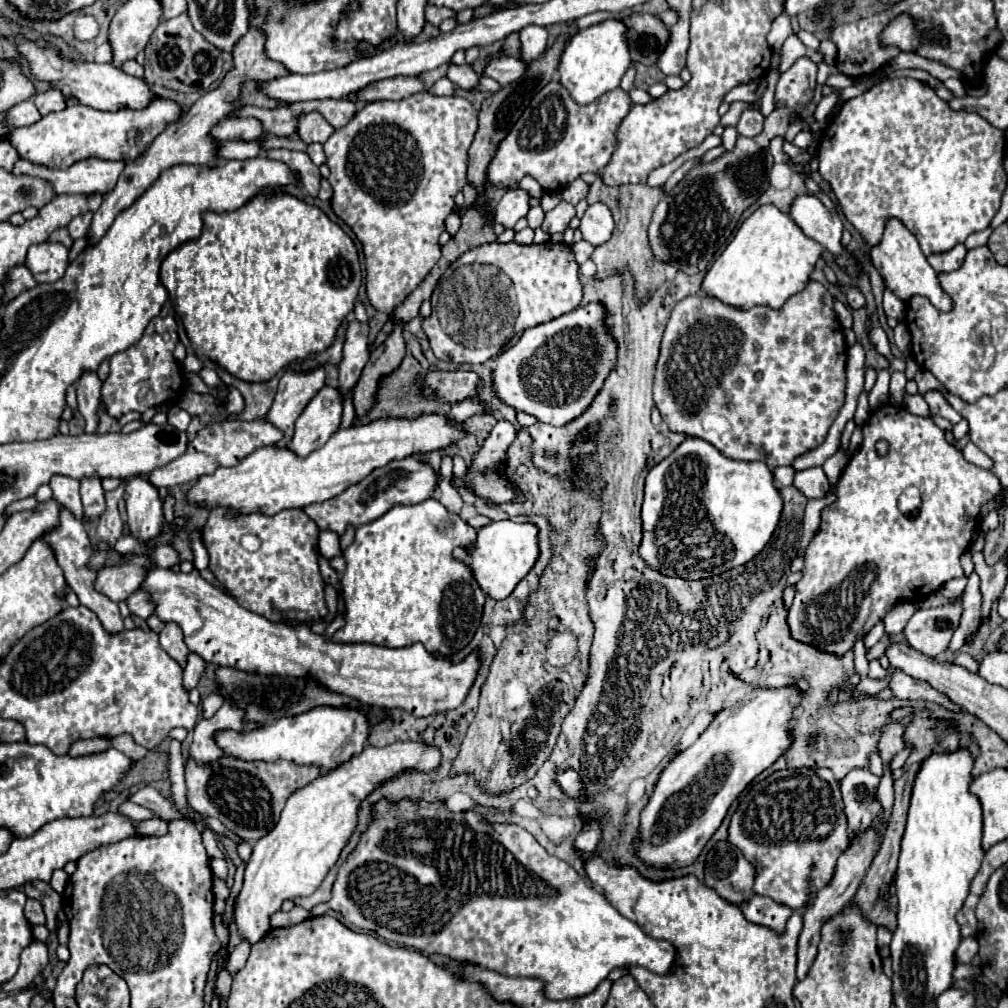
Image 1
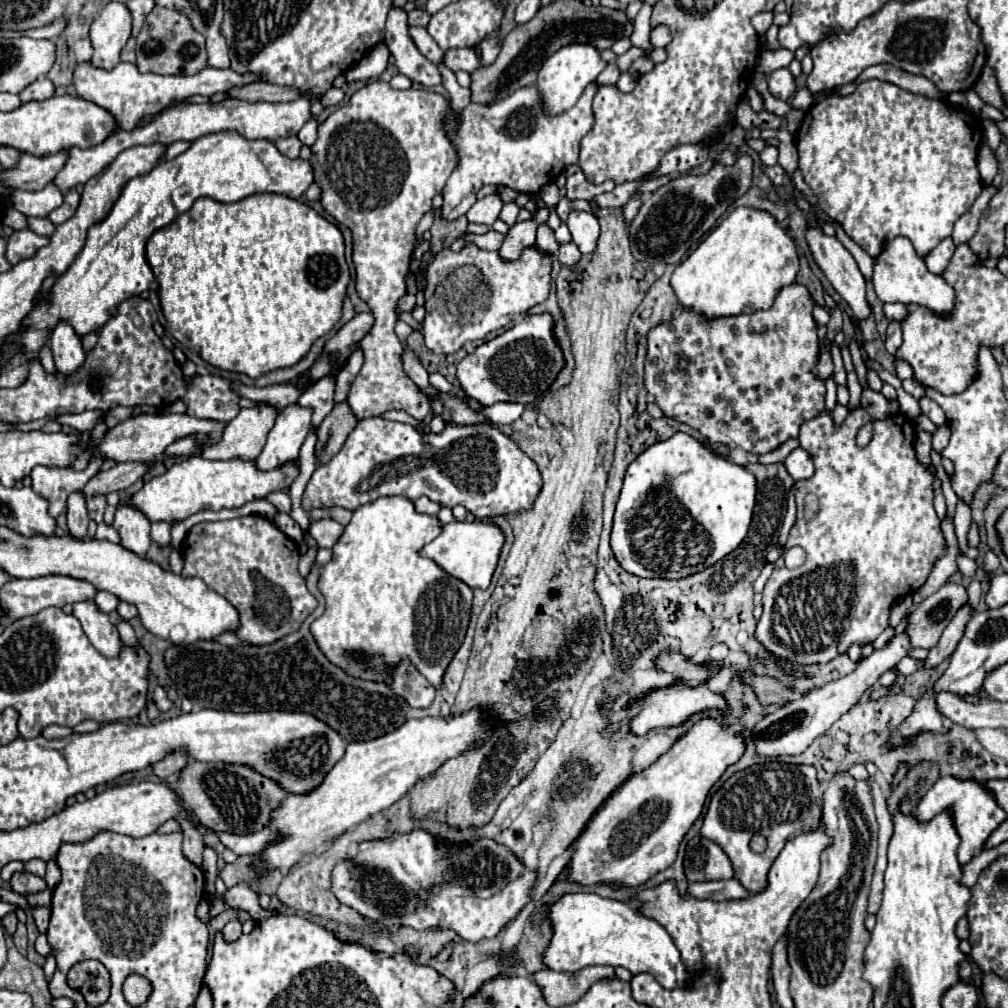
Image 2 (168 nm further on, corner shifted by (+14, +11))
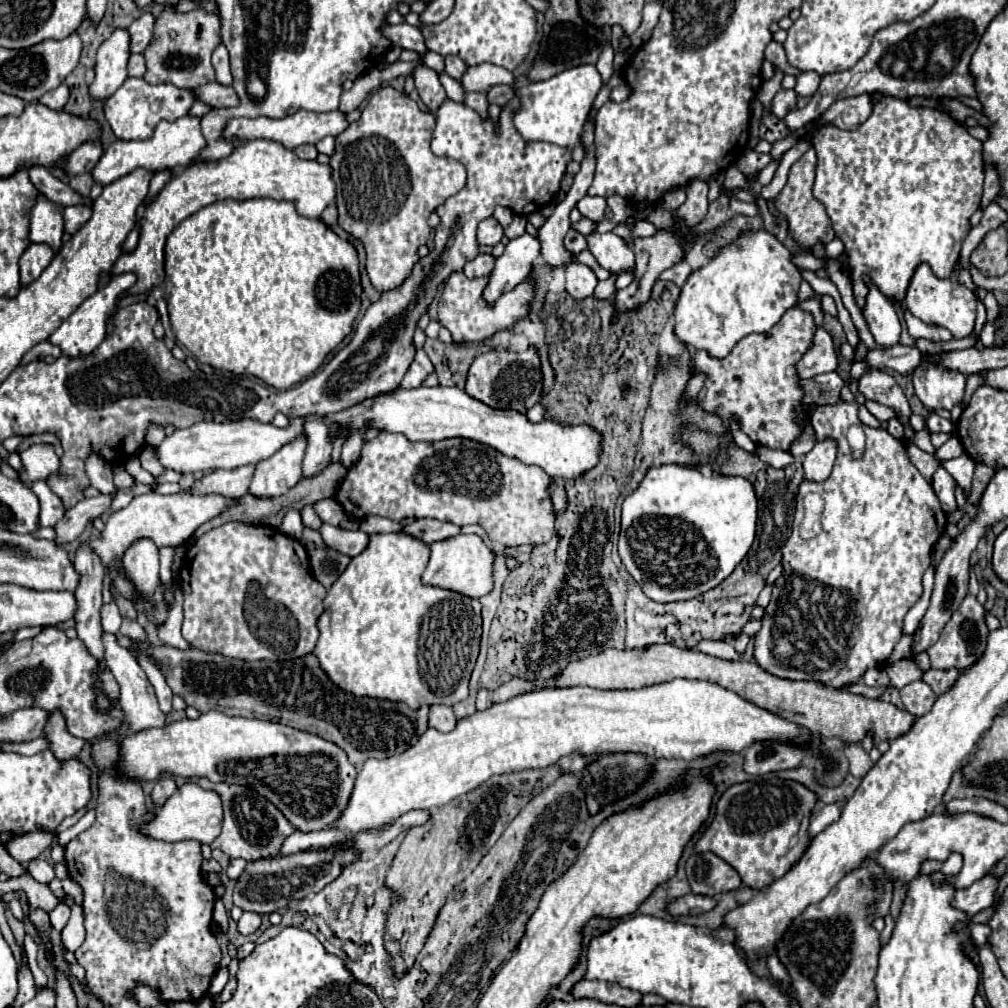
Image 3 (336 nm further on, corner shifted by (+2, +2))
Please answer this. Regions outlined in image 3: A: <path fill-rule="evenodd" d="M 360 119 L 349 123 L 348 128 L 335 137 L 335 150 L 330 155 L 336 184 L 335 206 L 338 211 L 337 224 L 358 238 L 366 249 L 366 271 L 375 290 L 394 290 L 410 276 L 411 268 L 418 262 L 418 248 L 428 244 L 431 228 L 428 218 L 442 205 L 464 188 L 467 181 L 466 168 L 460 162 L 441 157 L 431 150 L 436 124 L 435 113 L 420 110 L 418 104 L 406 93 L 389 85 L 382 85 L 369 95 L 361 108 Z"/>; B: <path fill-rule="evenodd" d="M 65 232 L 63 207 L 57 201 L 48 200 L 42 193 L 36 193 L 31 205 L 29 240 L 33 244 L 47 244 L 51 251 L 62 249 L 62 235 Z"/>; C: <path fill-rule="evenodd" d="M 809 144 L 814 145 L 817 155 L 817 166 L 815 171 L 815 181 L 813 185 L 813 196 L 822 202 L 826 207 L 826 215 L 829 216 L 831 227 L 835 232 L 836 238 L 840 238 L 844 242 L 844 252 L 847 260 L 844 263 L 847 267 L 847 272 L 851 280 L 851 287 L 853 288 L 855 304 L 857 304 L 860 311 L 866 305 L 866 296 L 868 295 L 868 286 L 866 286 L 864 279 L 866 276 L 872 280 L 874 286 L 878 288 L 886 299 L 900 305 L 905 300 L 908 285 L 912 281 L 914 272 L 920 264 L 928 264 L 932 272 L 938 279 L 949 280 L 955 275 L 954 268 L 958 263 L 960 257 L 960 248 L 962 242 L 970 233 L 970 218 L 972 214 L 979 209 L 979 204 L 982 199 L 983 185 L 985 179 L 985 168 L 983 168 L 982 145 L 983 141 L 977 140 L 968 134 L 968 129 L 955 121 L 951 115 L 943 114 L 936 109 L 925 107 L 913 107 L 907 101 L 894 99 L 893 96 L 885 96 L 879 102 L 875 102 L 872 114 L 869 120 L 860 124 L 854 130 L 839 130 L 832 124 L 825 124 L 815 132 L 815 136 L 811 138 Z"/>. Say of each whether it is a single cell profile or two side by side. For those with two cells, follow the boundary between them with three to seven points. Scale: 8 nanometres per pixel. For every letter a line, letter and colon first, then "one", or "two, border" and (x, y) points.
A: one
B: one
C: one

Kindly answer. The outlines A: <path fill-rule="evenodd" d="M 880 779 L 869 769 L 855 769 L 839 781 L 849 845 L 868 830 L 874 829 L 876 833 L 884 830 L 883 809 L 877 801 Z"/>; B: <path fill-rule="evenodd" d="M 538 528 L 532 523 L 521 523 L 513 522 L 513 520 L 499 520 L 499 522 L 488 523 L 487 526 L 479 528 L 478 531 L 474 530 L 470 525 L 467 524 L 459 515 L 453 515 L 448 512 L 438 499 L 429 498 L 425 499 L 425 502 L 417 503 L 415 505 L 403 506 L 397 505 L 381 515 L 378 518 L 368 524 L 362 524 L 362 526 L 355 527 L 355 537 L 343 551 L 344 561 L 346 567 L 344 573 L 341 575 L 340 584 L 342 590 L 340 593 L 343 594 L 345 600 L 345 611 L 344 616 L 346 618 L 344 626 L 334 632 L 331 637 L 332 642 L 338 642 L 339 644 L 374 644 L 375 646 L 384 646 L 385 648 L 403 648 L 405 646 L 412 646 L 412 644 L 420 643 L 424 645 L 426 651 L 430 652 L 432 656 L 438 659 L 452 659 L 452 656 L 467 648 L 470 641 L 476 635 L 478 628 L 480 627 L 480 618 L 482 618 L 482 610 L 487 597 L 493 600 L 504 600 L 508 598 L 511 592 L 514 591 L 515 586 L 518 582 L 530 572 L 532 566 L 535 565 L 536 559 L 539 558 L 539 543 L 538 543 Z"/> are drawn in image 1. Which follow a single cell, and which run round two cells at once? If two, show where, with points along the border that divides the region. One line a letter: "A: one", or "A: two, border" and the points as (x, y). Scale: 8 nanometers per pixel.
A: one
B: two, border (476, 531), (471, 544), (457, 546), (452, 551), (452, 556), (467, 567), (486, 597)

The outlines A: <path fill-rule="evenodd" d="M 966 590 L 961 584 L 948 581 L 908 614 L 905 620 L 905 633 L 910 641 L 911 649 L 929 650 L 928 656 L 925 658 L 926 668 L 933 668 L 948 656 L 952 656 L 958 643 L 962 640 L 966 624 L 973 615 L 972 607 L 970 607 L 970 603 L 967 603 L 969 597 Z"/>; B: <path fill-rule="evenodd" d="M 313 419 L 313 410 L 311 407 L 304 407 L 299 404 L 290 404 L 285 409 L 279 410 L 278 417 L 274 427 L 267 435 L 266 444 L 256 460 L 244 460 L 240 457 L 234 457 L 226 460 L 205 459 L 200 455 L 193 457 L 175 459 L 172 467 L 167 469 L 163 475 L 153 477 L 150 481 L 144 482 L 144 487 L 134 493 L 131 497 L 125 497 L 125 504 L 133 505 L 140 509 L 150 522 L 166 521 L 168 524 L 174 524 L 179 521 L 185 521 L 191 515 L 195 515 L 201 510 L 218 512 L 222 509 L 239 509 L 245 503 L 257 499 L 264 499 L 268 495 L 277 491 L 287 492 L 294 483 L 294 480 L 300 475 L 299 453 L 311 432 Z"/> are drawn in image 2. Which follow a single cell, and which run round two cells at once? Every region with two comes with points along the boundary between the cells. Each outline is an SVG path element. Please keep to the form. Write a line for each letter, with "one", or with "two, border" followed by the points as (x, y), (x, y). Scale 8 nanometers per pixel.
A: two, border (966, 603), (954, 613), (941, 632), (937, 642), (929, 650)
B: two, border (298, 458), (287, 460), (269, 470), (259, 468), (255, 463), (256, 460)

